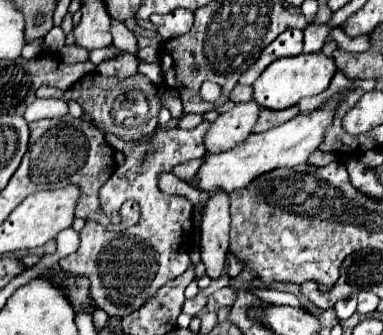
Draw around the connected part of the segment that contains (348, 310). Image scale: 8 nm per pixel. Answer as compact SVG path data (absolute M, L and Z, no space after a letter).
M352 295L350 299L338 301L338 303L334 305L334 309L336 309L338 319L348 319L348 317L352 317L352 315L356 313L356 295Z

